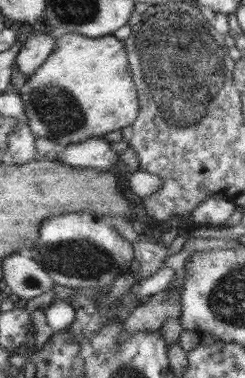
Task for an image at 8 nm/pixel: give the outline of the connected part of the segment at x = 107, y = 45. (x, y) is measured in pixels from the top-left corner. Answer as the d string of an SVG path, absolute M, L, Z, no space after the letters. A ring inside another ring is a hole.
M65 34L56 42L56 51L25 80L19 94L37 138L49 138L57 144L73 144L91 137L103 137L108 132L133 124L139 113L138 96L131 82L133 72L127 68L123 42L113 36L93 39L79 34Z

